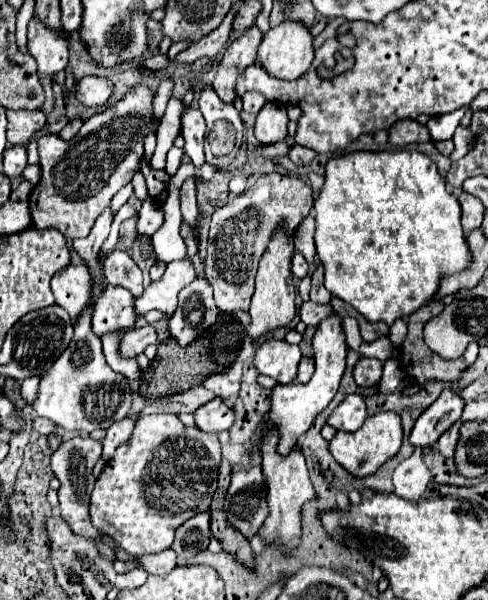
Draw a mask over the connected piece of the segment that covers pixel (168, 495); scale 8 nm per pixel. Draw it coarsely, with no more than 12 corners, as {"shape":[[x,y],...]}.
{"shape":[[142,416],[90,496],[102,536],[168,550],[210,510],[216,434]]}

